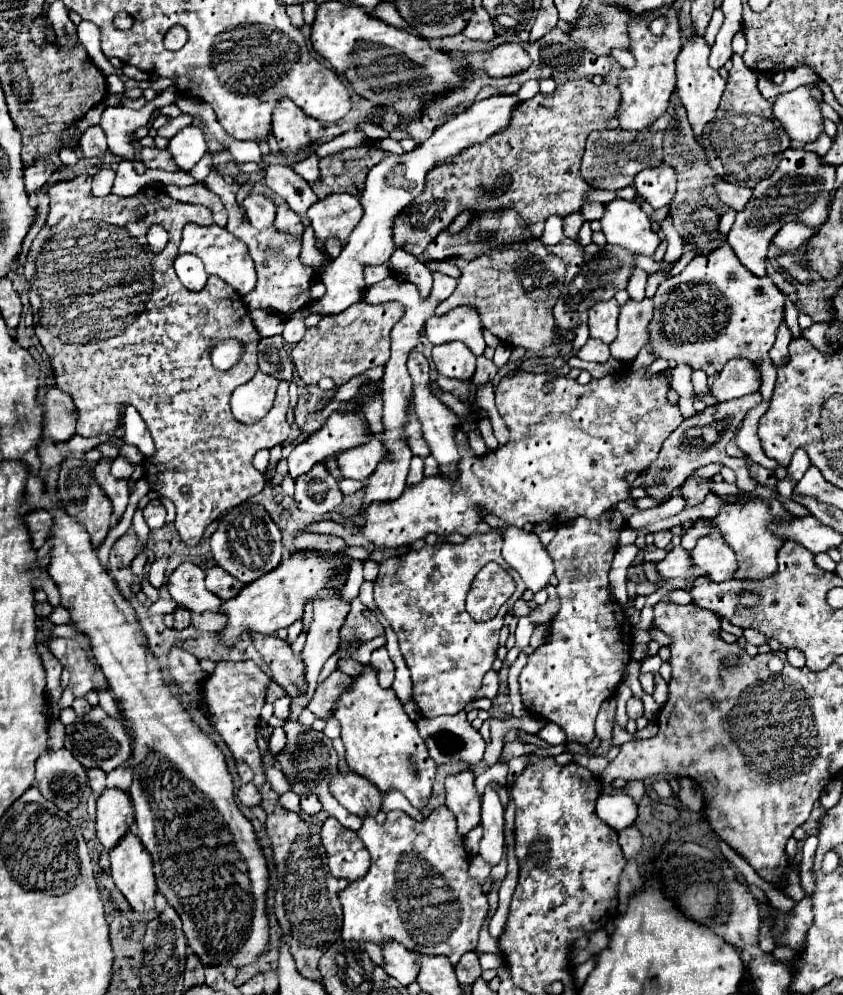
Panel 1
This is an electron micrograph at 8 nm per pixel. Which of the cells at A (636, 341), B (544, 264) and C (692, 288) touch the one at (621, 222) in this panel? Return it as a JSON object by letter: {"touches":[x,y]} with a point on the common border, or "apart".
{"A":"apart","B":"apart","C":"apart"}

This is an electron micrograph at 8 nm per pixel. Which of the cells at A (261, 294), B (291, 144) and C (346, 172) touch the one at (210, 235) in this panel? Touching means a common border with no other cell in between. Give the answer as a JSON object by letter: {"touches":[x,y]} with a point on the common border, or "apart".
{"A":{"touches":[249,255]},"B":"apart","C":"apart"}

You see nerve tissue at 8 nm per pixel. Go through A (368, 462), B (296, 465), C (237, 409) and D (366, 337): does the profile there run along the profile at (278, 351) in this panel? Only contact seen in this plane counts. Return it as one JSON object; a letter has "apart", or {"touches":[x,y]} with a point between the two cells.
{"A":"apart","B":"apart","C":{"touches":[269,374]},"D":{"touches":[292,361]}}

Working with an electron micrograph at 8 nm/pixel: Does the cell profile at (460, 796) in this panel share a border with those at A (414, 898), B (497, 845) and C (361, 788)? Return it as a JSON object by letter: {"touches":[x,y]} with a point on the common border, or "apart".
{"A":{"touches":[455,819]},"B":{"touches":[480,810]},"C":"apart"}

